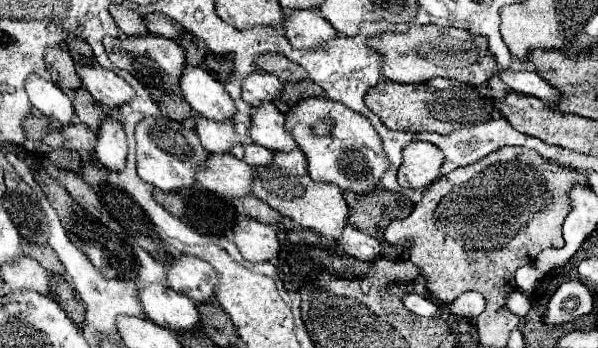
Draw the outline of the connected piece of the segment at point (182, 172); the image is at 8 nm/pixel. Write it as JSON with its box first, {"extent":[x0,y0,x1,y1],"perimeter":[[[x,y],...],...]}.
{"extent":[135,117,207,191],"perimeter":[[[143,117],[135,127],[137,143],[137,173],[143,181],[159,187],[161,191],[179,191],[193,187],[195,171],[207,159],[199,137],[187,125],[173,121],[169,117]]]}

